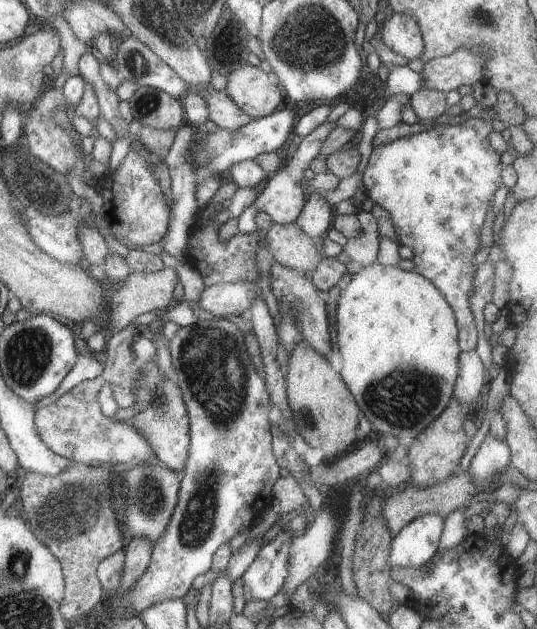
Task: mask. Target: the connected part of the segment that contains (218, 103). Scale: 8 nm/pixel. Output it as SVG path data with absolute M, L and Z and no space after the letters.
M187 84L187 91L204 98L209 109L209 119L214 121L218 128L236 131L252 121L251 117L246 115L225 91L213 87L202 91L198 86L190 84Z

